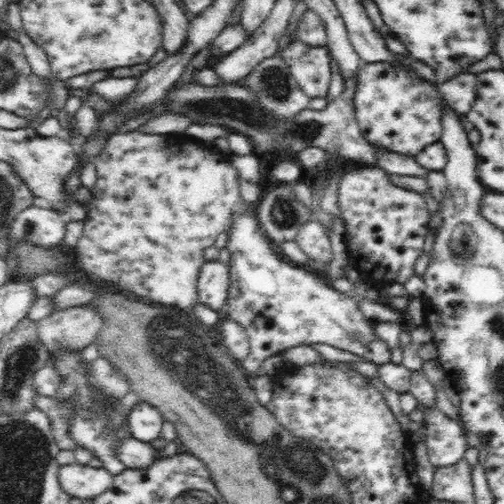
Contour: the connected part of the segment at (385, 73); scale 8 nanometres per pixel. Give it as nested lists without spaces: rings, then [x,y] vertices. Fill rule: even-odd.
[[[390,63],[363,64],[357,74],[355,118],[360,133],[371,144],[416,158],[426,146],[440,140],[444,100],[438,86]]]

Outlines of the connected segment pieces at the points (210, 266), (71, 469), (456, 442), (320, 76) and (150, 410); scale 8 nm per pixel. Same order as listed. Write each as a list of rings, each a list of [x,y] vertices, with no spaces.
[[[219,260],[206,261],[197,279],[196,291],[199,302],[215,311],[224,307],[230,288],[229,265]]]
[[[75,462],[58,467],[58,480],[71,497],[84,500],[93,499],[109,489],[113,483],[113,474],[104,467],[95,468]]]
[[[423,408],[425,445],[430,464],[435,468],[454,466],[464,458],[467,436],[460,422],[435,408]]]
[[[292,39],[288,48],[280,52],[280,57],[288,64],[289,72],[292,74],[300,89],[310,98],[327,99],[331,82],[331,55],[327,47],[310,47],[299,40]]]
[[[146,402],[136,404],[134,408],[131,408],[127,418],[130,432],[134,438],[138,438],[142,442],[150,442],[160,436],[164,420],[154,406],[150,406]]]

